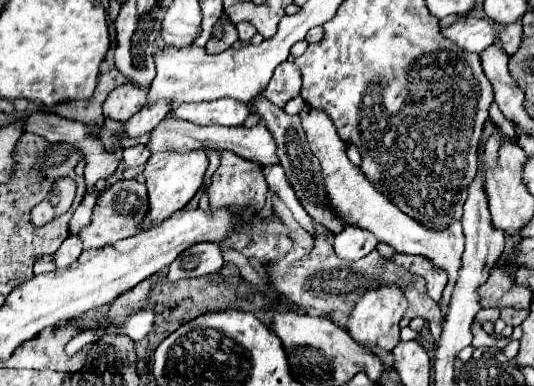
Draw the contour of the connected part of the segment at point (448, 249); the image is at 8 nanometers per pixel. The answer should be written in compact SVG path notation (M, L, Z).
M304 107L300 111L300 117L302 117L302 127L306 131L306 139L312 147L312 153L318 157L318 161L322 165L324 187L326 187L326 193L328 193L328 205L330 205L332 213L344 225L364 227L366 231L374 233L378 241L388 243L398 253L424 255L424 257L432 259L440 269L444 269L448 273L450 285L446 285L441 298L442 304L448 306L450 299L452 299L456 279L458 279L458 271L460 271L460 263L462 263L460 259L462 259L462 249L464 249L464 237L462 237L460 221L450 223L442 231L436 231L436 229L424 227L416 219L408 217L386 195L376 191L376 187L372 187L372 183L362 173L362 169L346 157L346 145L344 145L344 141L340 141L338 133L336 133L336 129L334 129L334 125L332 125L332 121L328 119L326 113L322 113L318 109L312 109L312 107Z

